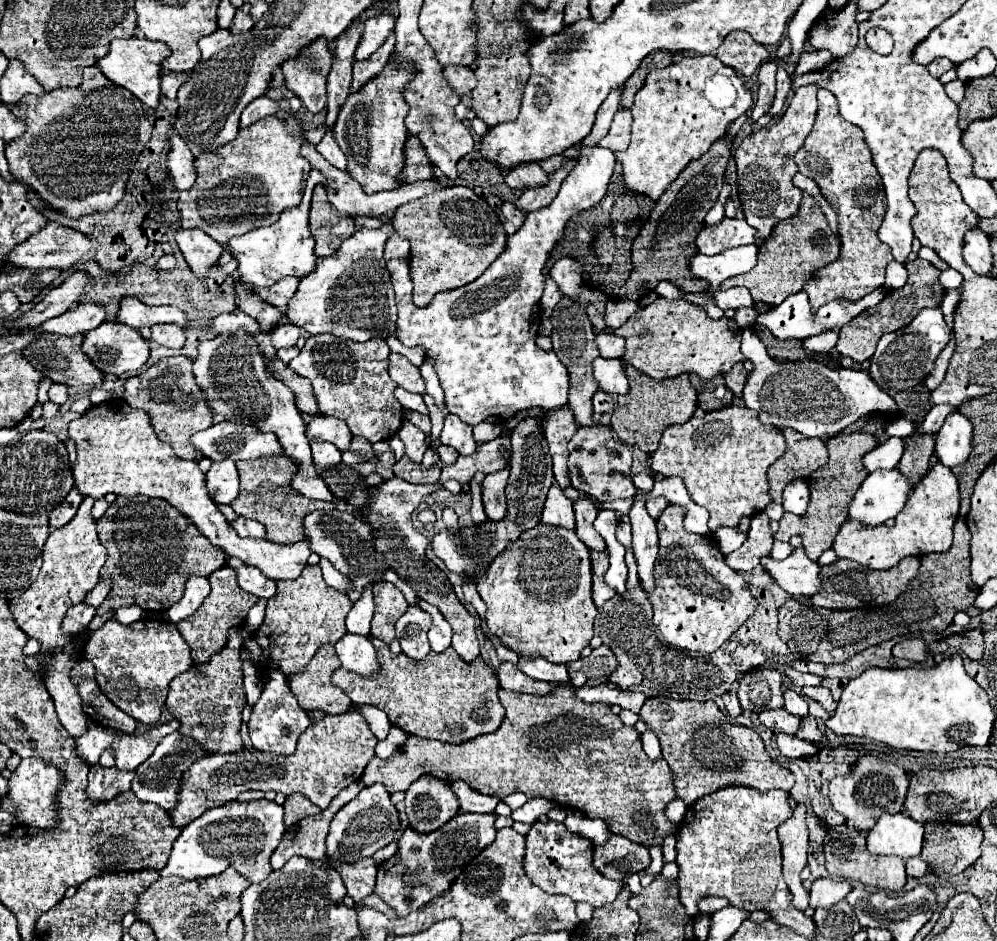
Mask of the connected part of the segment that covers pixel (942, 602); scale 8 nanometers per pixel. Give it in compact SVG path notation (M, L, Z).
M963 518L957 520L953 532L955 538L951 550L947 550L945 554L921 556L919 574L907 584L905 592L901 592L901 596L891 606L865 610L825 610L801 604L791 598L779 608L779 638L801 660L821 664L843 664L855 654L863 652L865 648L881 644L895 636L911 636L923 630L943 632L953 622L953 616L959 610L967 612L969 616L981 614L981 610L973 606L973 600L979 594L979 586L975 586L971 580L971 532Z

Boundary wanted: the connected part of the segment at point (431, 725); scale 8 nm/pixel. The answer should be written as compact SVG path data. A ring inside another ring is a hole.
M371 638L371 642L377 650L377 662L381 664L381 672L377 672L377 676L357 678L357 674L347 668L333 672L333 684L347 692L355 706L371 704L383 710L389 720L407 734L449 744L473 740L479 734L495 732L501 726L505 708L497 696L499 682L481 658L473 664L465 664L453 648L447 648L441 654L429 652L423 662L415 662L405 654L391 654L389 646L377 638Z

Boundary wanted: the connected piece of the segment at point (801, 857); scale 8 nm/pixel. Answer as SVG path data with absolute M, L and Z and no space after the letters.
M797 804L793 808L793 816L785 820L779 828L779 842L783 852L783 876L793 892L793 906L799 910L807 910L809 892L801 884L801 870L807 866L807 824L805 824L805 804Z

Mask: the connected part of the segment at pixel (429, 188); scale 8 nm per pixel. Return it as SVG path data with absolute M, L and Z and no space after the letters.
M303 144L301 154L311 162L313 168L319 168L325 176L327 176L327 194L329 194L329 202L341 212L341 214L349 214L349 216L357 216L357 214L365 214L365 216L387 216L391 214L395 208L399 208L401 204L407 204L411 200L417 200L425 194L431 194L435 190L441 188L441 184L437 180L421 180L421 182L411 182L411 184L403 184L397 190L389 190L389 192L377 192L377 194L365 194L361 184L357 184L357 180L353 180L347 172L333 168L317 150L313 144Z

